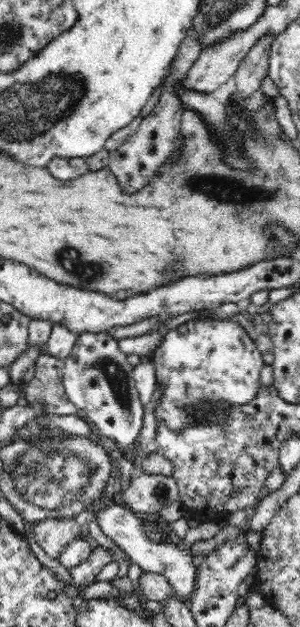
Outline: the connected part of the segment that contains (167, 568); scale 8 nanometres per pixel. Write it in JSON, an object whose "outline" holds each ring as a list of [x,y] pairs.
{"outline":[[[108,504],[108,506],[104,508],[97,508],[95,517],[102,533],[104,533],[106,537],[110,537],[110,539],[112,539],[134,563],[137,563],[143,571],[164,575],[170,582],[170,585],[172,585],[172,588],[176,590],[177,595],[184,598],[185,601],[191,601],[190,593],[195,590],[194,585],[196,583],[197,567],[192,562],[190,545],[196,541],[211,539],[218,534],[221,530],[218,522],[208,521],[198,525],[198,527],[189,527],[182,542],[173,539],[166,544],[161,544],[154,543],[146,535],[143,522],[137,517],[137,513],[125,509],[119,504]]]}

